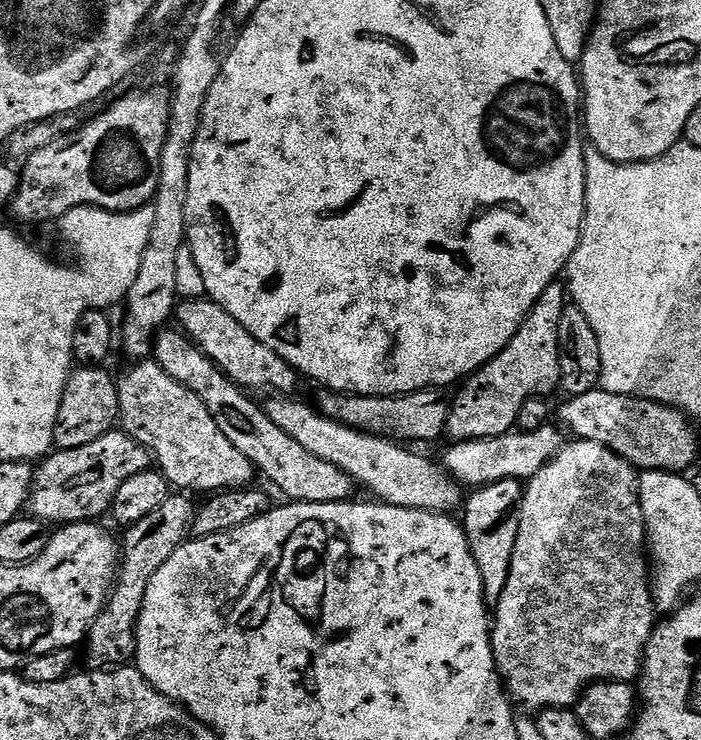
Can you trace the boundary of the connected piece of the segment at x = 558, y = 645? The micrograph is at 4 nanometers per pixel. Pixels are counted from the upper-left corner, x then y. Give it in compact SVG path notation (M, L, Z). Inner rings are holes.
M573 439L565 443L553 460L546 462L538 474L534 474L524 484L524 497L520 503L520 529L518 542L514 546L514 558L510 579L502 598L494 606L494 619L491 621L492 653L496 659L496 671L511 699L517 705L525 704L528 708L572 708L580 699L585 688L597 680L622 680L632 682L640 675L644 662L644 648L652 636L652 630L658 623L656 604L652 600L650 583L650 560L646 555L646 533L644 515L640 501L640 477L637 469L626 462L614 450L598 442Z

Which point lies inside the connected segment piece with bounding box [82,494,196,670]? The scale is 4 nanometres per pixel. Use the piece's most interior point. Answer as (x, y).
(111, 643)

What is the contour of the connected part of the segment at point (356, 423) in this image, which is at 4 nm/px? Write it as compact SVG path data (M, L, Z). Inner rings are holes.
M423 388L405 396L353 396L327 390L319 394L318 408L325 416L360 432L369 432L371 436L383 436L397 442L436 440L445 435L448 427L450 400L444 397L443 391L435 388Z

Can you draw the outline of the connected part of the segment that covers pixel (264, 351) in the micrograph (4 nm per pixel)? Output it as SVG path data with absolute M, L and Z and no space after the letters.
M207 298L184 300L177 307L174 316L177 321L180 319L179 327L184 335L193 340L241 388L257 388L263 394L292 394L297 391L296 369L291 368L281 356L274 354L270 346L258 342L258 338L254 338L254 334L250 334L250 330L246 330L238 318L226 314L220 304Z

